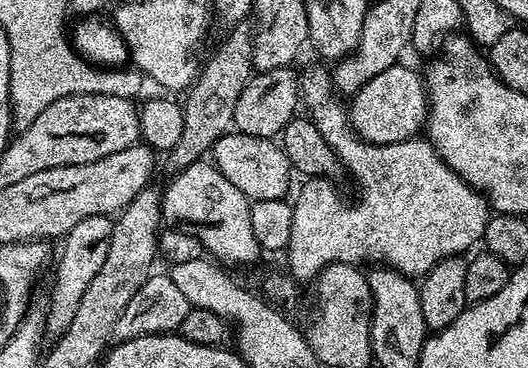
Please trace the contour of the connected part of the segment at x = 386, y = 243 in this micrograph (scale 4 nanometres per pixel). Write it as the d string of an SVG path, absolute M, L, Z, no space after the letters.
M309 66L299 74L299 94L305 102L309 105L307 117L309 121L315 124L315 128L319 128L319 136L323 136L323 140L327 140L327 144L331 144L331 148L337 153L337 161L341 163L342 167L347 171L351 177L357 181L357 202L344 202L341 199L339 191L333 187L334 183L328 178L315 178L312 176L306 177L305 182L297 190L297 199L292 199L291 205L293 211L291 212L291 240L289 241L287 249L284 251L283 257L289 261L287 267L288 273L292 275L298 283L304 284L305 281L316 279L317 275L321 273L323 268L327 268L336 262L351 262L354 264L366 264L365 262L373 262L369 264L384 264L390 270L397 270L400 274L405 274L407 277L417 280L422 276L428 274L431 268L435 268L435 264L444 258L455 258L464 255L465 249L468 246L473 246L482 241L485 237L485 225L489 223L491 217L491 207L485 201L484 194L476 190L475 187L469 186L465 183L450 166L443 161L435 152L432 145L427 140L422 140L420 137L408 138L406 142L396 142L395 144L371 144L364 142L358 134L353 131L353 127L349 125L349 116L344 105L340 106L336 102L338 99L334 97L335 91L332 84L331 74L328 69L324 70L321 66Z

